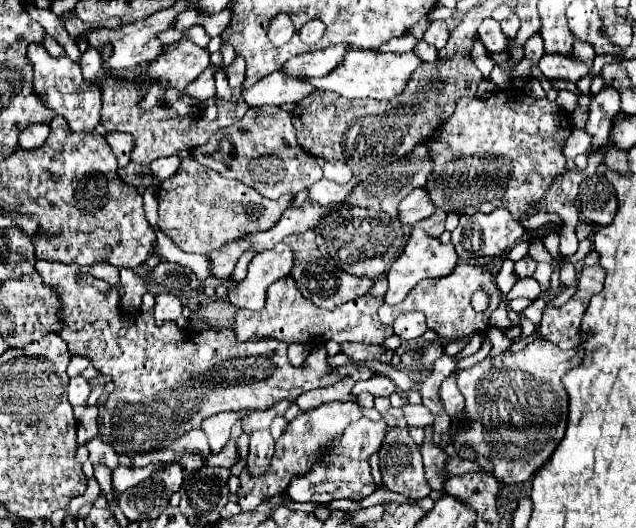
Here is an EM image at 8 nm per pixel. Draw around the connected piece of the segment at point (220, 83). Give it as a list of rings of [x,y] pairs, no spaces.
[[[216,71],[214,73],[214,81],[216,81],[216,95],[214,99],[226,99],[226,101],[238,101],[234,91],[228,85],[228,77],[224,75],[224,71]]]

